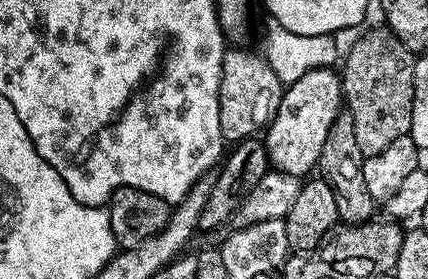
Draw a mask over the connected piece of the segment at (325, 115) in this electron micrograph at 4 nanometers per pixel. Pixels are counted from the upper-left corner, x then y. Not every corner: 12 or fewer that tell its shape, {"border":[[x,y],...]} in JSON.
{"border":[[334,68],[287,85],[264,130],[271,167],[318,165],[343,102]]}

